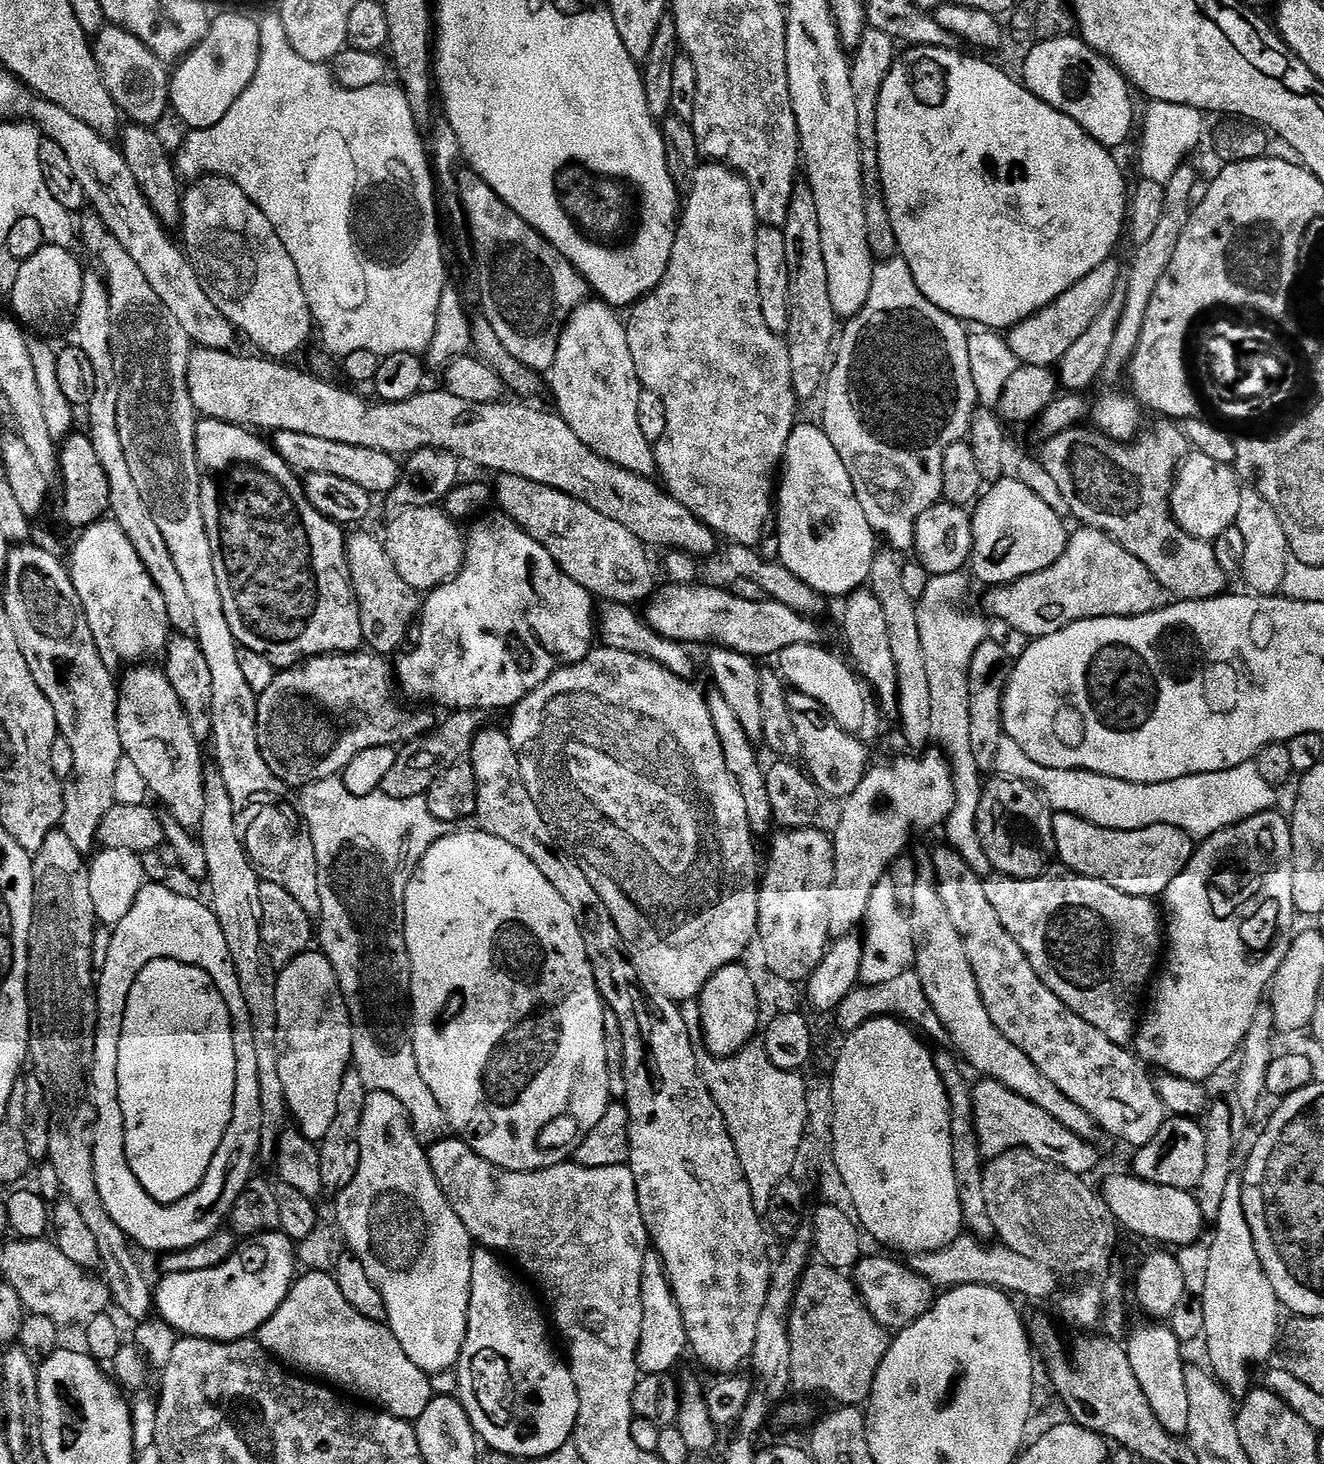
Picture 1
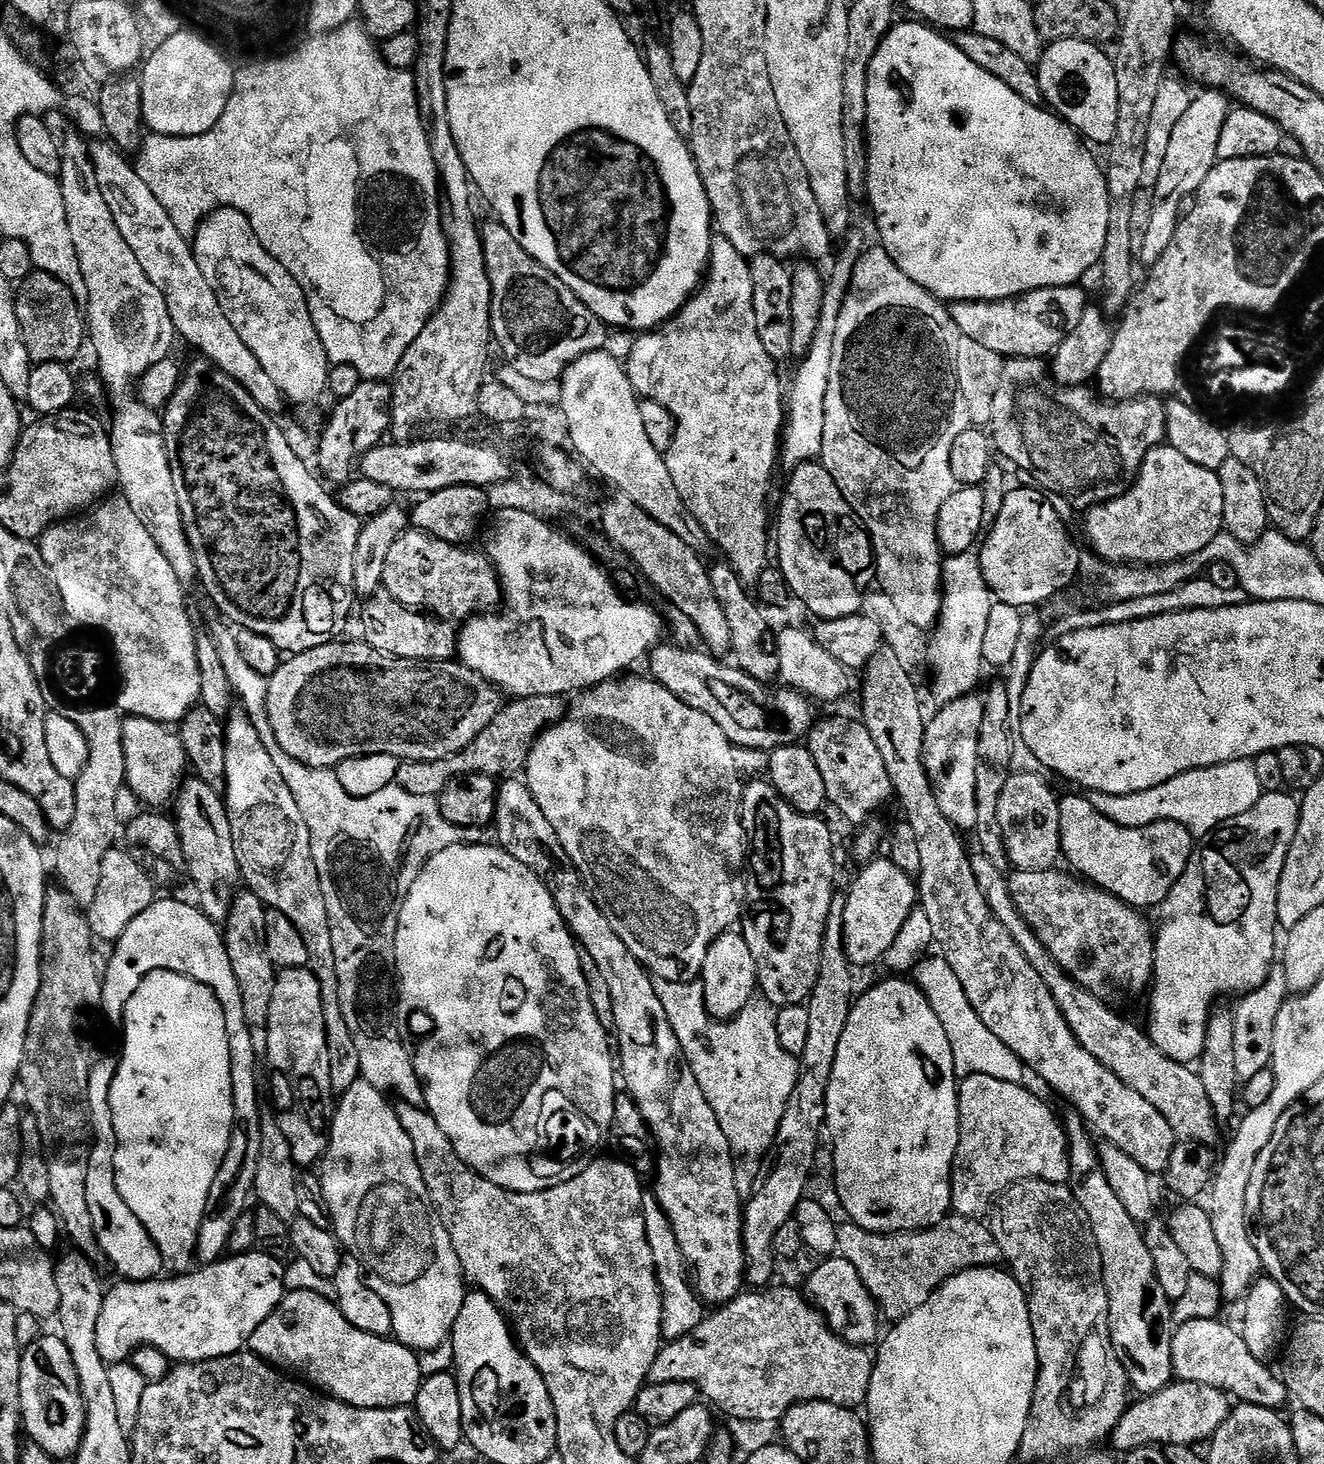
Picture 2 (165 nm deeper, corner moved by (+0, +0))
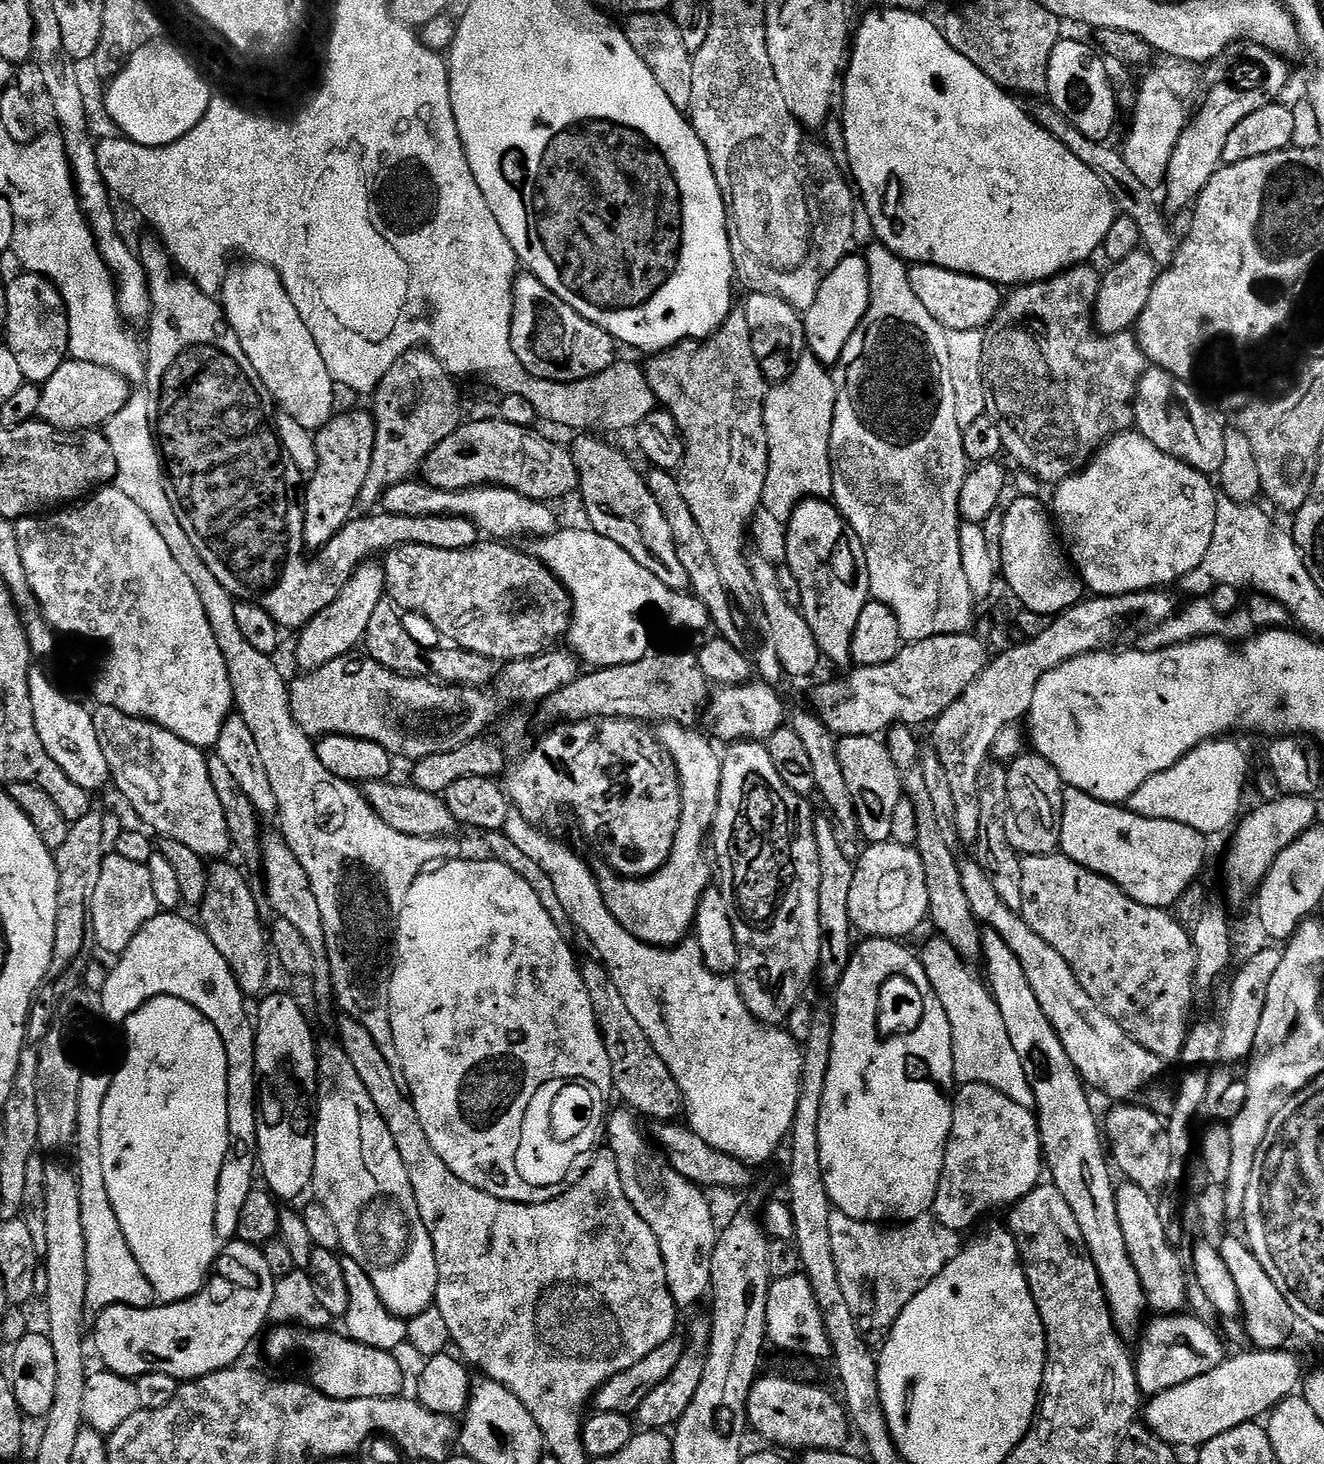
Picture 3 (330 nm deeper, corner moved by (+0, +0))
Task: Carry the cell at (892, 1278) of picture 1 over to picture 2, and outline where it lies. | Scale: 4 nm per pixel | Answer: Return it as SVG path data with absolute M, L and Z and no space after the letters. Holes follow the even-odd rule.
M839 1258L828 1259L821 1259L821 1264L808 1276L806 1295L809 1301L828 1323L830 1331L836 1336L841 1336L847 1344L875 1345L881 1335L881 1317L878 1315L876 1301L858 1278L858 1272L854 1270L854 1266L850 1266L850 1262Z

